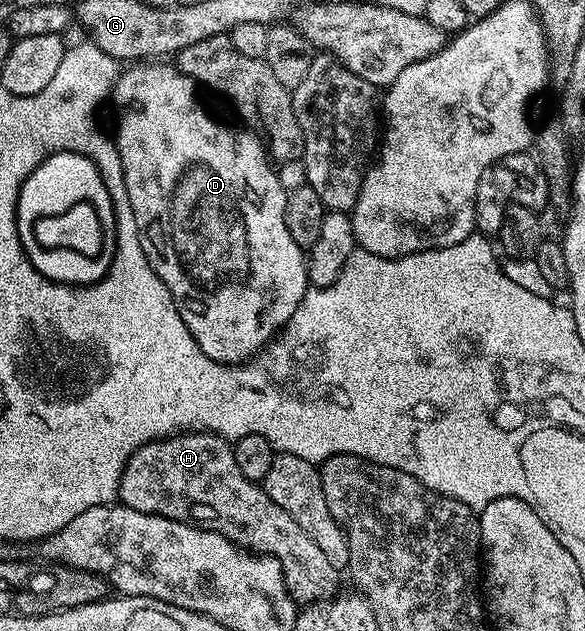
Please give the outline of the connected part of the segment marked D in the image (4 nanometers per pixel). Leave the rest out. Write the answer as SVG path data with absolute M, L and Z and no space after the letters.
M130 64L119 73L114 83L112 98L114 110L118 113L118 131L112 138L118 145L120 164L124 164L124 184L128 188L128 200L132 200L132 212L136 216L136 228L140 236L140 244L144 248L144 256L148 256L148 264L164 280L168 292L172 292L172 300L184 320L184 324L192 332L196 344L212 360L227 364L241 364L250 361L266 343L285 326L286 321L296 312L300 300L308 289L307 255L303 247L288 236L288 224L284 224L287 191L281 186L278 171L268 157L266 147L261 138L249 129L237 130L234 126L225 126L217 122L204 107L198 103L194 95L196 83L189 74L183 74L177 65L166 64Z

